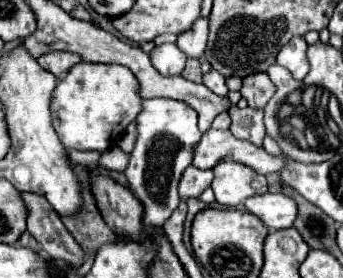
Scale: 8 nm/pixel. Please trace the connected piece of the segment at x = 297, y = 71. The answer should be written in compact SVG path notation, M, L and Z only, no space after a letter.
M293 38L289 44L285 44L281 48L281 52L277 54L277 64L285 66L293 78L303 80L305 74L309 72L309 64L307 64L307 48L309 44L303 38Z

